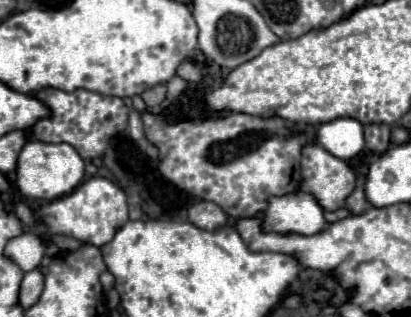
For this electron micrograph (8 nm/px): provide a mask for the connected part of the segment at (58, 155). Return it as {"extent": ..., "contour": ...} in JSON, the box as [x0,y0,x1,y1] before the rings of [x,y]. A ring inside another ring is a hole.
{"extent":[16,141,84,201],"contour":[[[28,141],[20,155],[18,155],[18,165],[16,165],[16,187],[24,197],[30,199],[42,199],[42,201],[52,201],[62,195],[68,195],[76,189],[76,185],[84,177],[84,161],[76,153],[74,147],[60,143],[44,143],[44,141]]]}

